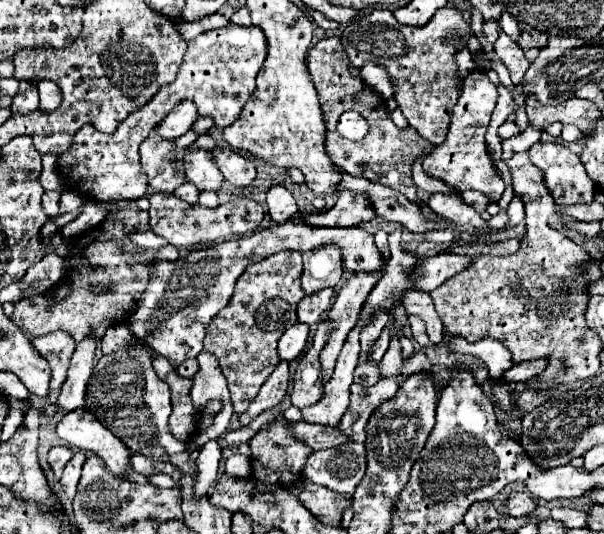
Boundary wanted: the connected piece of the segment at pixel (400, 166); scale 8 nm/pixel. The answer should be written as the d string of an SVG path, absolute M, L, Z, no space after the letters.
M390 116L376 120L376 124L370 126L370 132L360 142L344 140L336 130L328 130L326 134L326 150L330 152L334 164L338 164L346 174L360 176L370 182L394 188L402 192L408 200L418 200L416 196L416 184L412 180L412 164L420 154L430 154L434 146L428 140L422 140L412 128L398 130Z

